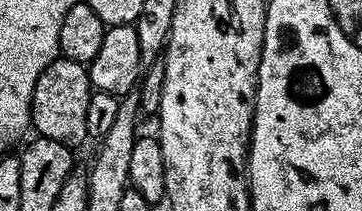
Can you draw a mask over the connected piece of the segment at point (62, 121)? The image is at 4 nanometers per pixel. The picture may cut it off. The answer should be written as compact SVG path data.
M59 56L48 67L44 67L40 79L36 79L36 91L32 91L30 104L30 124L33 132L39 137L56 139L56 143L64 143L71 147L77 147L81 141L85 142L88 99L91 92L89 68Z

